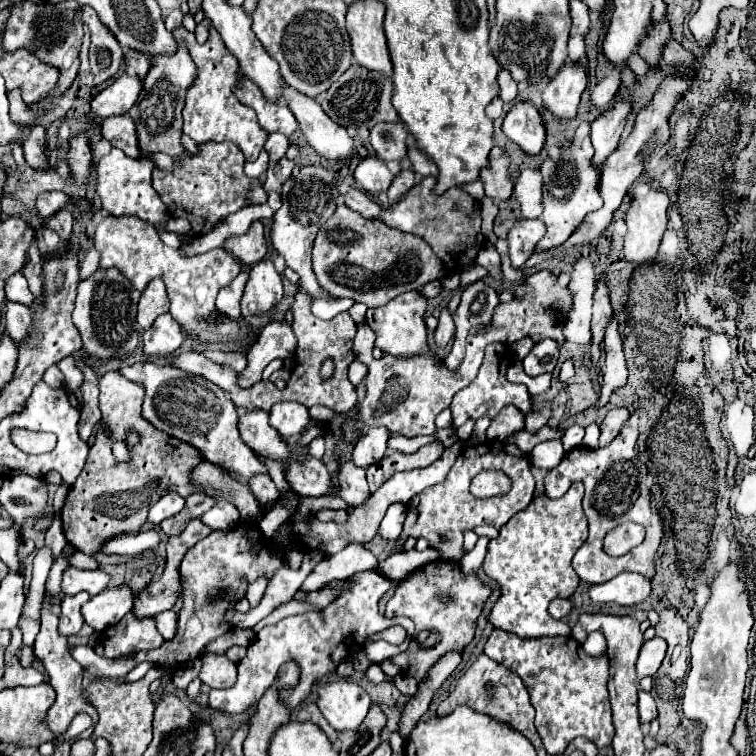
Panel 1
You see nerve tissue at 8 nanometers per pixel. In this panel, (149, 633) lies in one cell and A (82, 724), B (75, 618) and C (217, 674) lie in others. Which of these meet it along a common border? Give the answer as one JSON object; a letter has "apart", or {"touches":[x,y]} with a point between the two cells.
{"A":"apart","B":"apart","C":"apart"}

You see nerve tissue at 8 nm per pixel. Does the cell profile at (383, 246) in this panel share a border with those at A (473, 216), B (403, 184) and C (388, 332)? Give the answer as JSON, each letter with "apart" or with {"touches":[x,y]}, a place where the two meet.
{"A":{"touches":[418,237]},"B":"apart","C":{"touches":[396,296]}}

